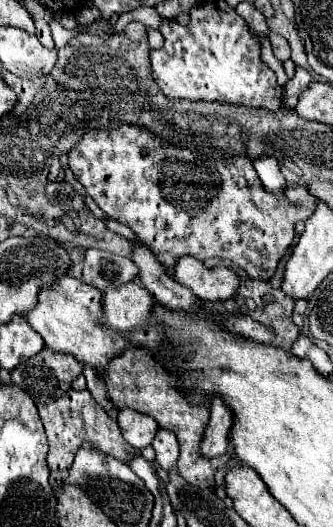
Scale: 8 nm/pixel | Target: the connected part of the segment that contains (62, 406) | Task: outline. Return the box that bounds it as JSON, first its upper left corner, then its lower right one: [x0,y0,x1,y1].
[37,388,139,472]

